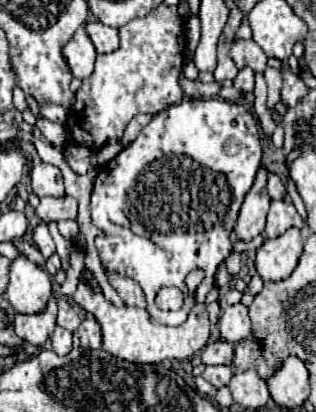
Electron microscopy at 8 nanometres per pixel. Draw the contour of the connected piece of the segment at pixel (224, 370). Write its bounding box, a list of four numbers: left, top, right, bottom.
[203,365,233,387]

